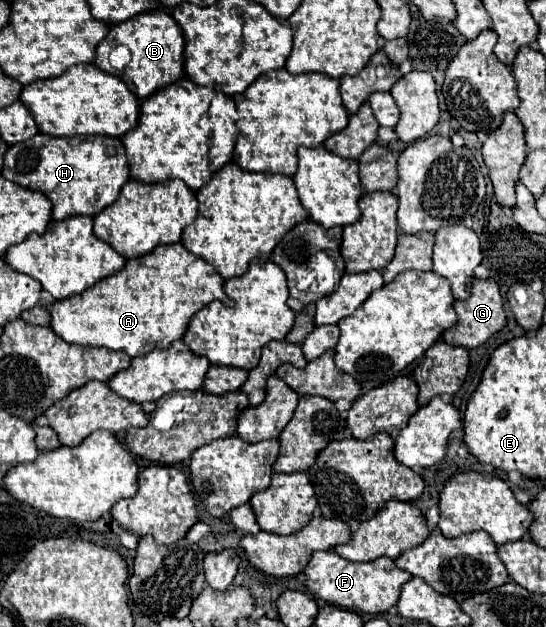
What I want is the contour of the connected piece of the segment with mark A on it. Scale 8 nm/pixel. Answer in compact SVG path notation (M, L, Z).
M181 243L159 245L149 255L127 259L119 273L101 279L83 293L55 301L51 305L51 327L67 343L105 347L111 351L125 351L129 357L139 357L153 349L169 349L173 341L183 339L191 317L211 301L225 297L223 283L225 279L215 271L213 265L187 251Z

